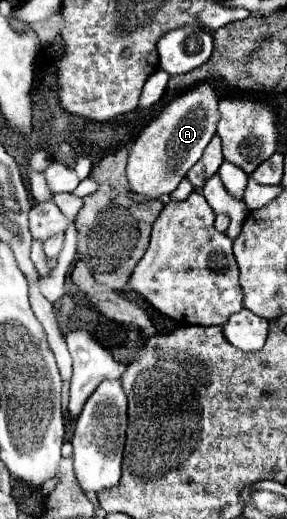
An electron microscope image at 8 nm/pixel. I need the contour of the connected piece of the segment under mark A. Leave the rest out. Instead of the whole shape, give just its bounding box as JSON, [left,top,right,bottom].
[126,84,218,200]

